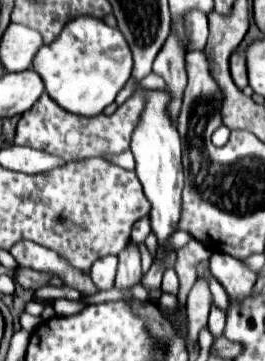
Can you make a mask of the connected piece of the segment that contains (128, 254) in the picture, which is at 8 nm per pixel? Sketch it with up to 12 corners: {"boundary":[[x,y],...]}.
{"boundary":[[129,244],[119,254],[115,288],[141,282],[141,254]]}

